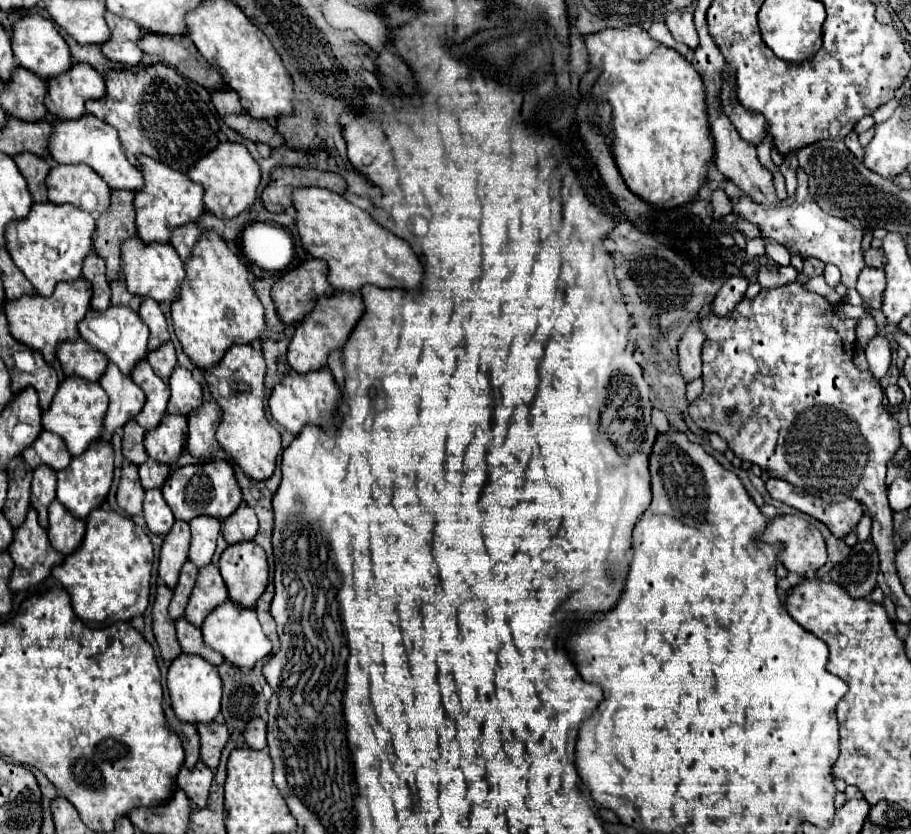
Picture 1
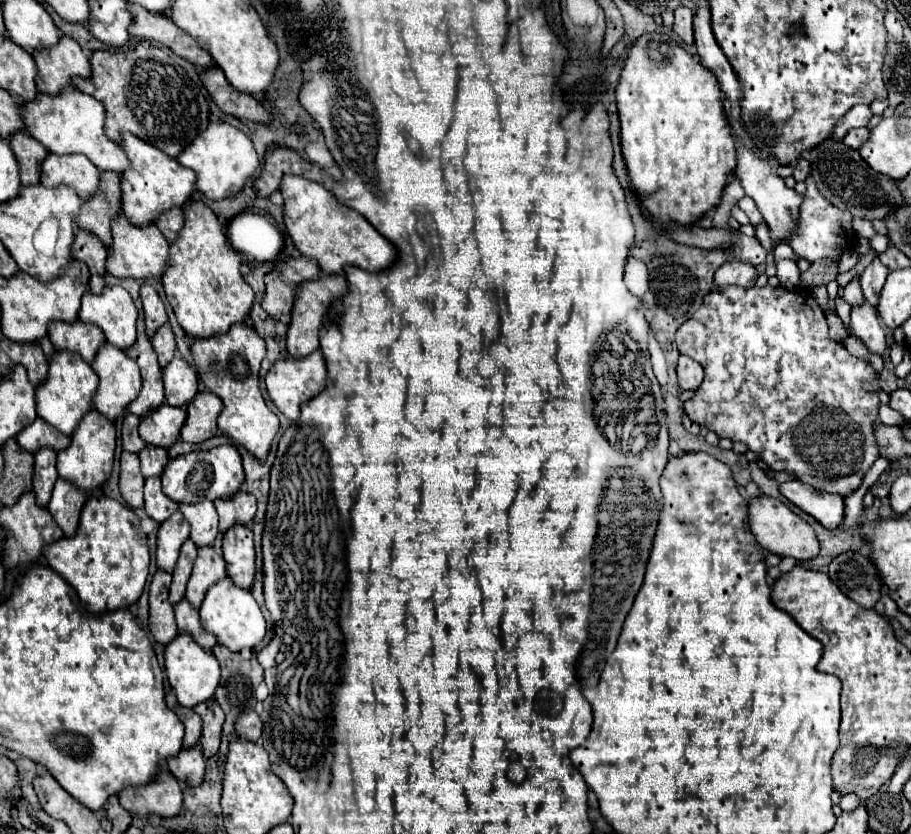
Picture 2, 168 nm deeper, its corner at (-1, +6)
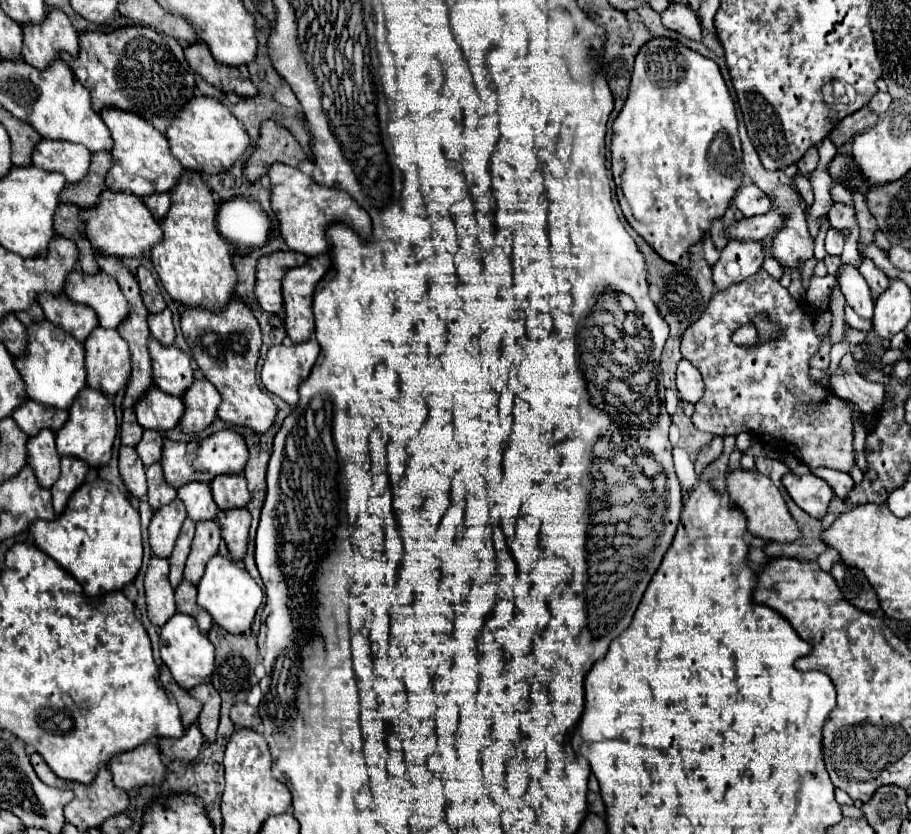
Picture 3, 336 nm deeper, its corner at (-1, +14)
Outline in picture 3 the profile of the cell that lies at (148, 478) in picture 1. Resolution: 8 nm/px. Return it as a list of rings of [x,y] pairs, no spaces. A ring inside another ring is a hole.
[[[145,431],[143,439],[137,443],[137,453],[141,457],[141,461],[149,467],[153,463],[157,463],[161,459],[161,451],[163,451],[163,435],[159,431]]]

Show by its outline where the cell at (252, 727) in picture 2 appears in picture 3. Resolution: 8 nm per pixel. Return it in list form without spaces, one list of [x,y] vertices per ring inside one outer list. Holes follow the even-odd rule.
[[[237,703],[231,709],[231,721],[235,723],[235,727],[247,727],[247,729],[255,729],[261,723],[259,711],[257,707],[251,707],[249,703]]]

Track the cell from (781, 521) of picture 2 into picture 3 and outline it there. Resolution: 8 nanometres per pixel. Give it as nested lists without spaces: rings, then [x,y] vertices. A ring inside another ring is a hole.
[[[735,469],[727,475],[727,493],[729,493],[731,505],[737,507],[745,515],[747,531],[751,535],[767,539],[767,541],[781,541],[781,543],[795,541],[801,535],[801,531],[797,529],[797,523],[787,511],[783,495],[779,493],[779,489],[771,483],[767,475],[761,475],[759,471]]]

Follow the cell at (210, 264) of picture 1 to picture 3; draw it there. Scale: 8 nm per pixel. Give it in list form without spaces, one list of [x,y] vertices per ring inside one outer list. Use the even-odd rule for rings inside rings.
[[[183,169],[169,197],[173,197],[173,205],[169,207],[165,221],[159,223],[163,229],[163,239],[151,249],[153,267],[165,291],[175,301],[189,307],[197,305],[211,311],[221,311],[235,293],[237,275],[231,263],[229,243],[217,233],[215,227],[217,205],[211,189],[197,171]]]

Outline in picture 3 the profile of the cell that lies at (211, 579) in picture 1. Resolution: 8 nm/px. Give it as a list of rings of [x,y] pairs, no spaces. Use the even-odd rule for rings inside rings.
[[[199,521],[195,539],[191,543],[191,553],[187,557],[185,565],[185,579],[193,585],[199,583],[203,577],[207,561],[217,553],[217,547],[221,543],[221,529],[215,521]]]

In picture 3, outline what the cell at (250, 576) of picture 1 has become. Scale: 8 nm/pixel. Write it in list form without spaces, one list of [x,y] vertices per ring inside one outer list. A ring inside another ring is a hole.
[[[229,509],[229,513],[225,511],[217,511],[217,517],[215,521],[219,521],[219,527],[221,527],[221,535],[229,547],[229,553],[235,561],[243,559],[245,557],[245,551],[247,551],[247,535],[249,535],[249,525],[251,525],[251,515],[247,509]]]

